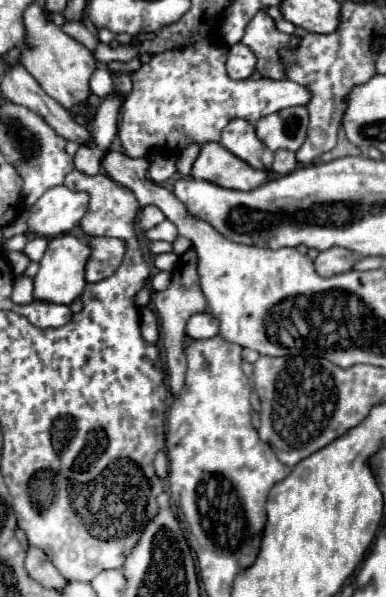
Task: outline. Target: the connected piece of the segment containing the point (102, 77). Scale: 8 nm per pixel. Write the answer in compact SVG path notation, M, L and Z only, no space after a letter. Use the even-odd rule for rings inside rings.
M95 69L91 77L91 93L95 93L97 97L107 97L109 93L113 93L113 77L107 69Z

